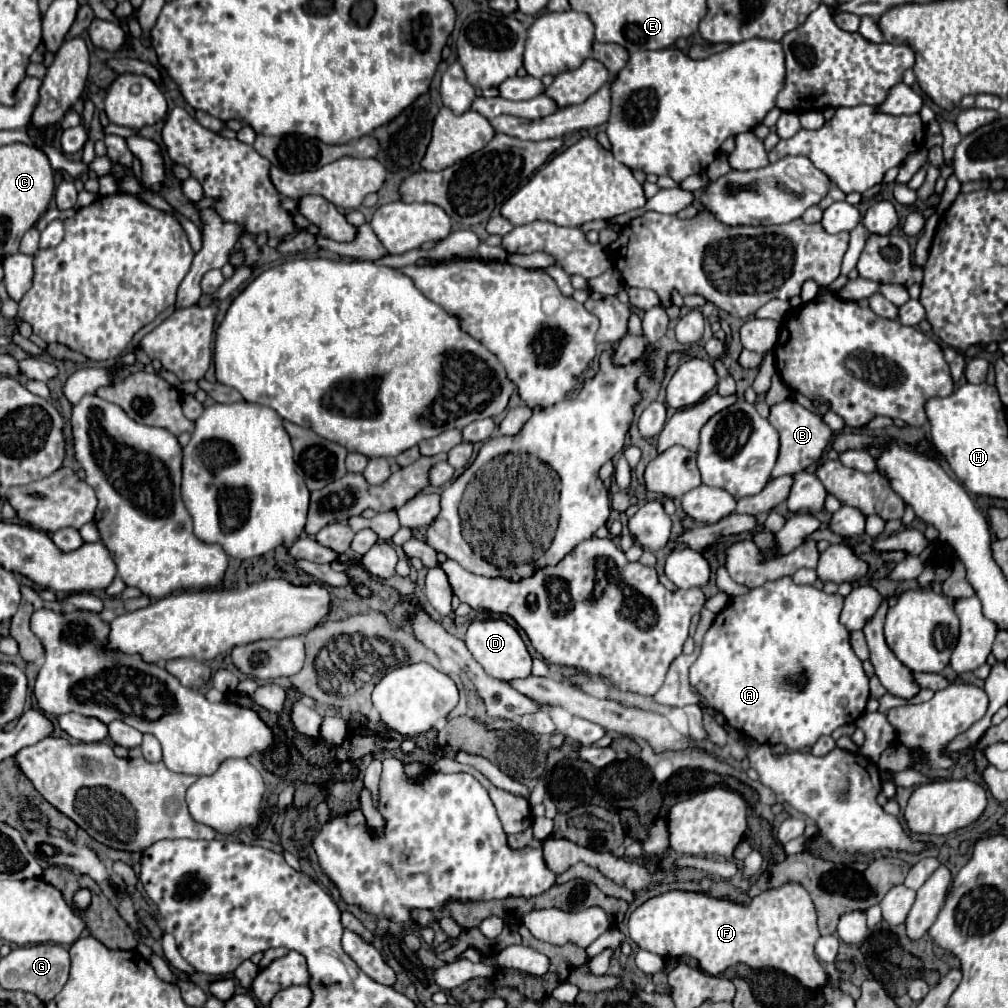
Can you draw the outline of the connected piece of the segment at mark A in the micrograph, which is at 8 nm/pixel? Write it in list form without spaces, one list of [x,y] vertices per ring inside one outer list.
[[[782,577],[778,581],[764,583],[762,587],[756,587],[752,591],[744,593],[744,595],[732,597],[730,605],[726,605],[726,609],[716,615],[712,627],[704,635],[702,653],[696,659],[696,663],[690,667],[690,683],[696,687],[696,691],[706,699],[706,703],[712,709],[716,709],[718,713],[722,713],[726,717],[730,727],[734,727],[738,733],[754,739],[756,743],[768,743],[768,745],[782,743],[790,751],[800,751],[800,749],[812,747],[818,741],[818,737],[830,735],[834,729],[838,729],[846,723],[854,723],[862,715],[866,701],[868,701],[868,695],[870,695],[868,677],[864,675],[862,661],[854,655],[854,649],[850,647],[850,633],[848,633],[846,627],[842,627],[842,623],[838,619],[840,611],[842,611],[842,603],[844,603],[844,597],[840,593],[828,595],[828,593],[824,593],[824,591],[820,591],[812,585],[796,585],[792,581],[792,577]]]

